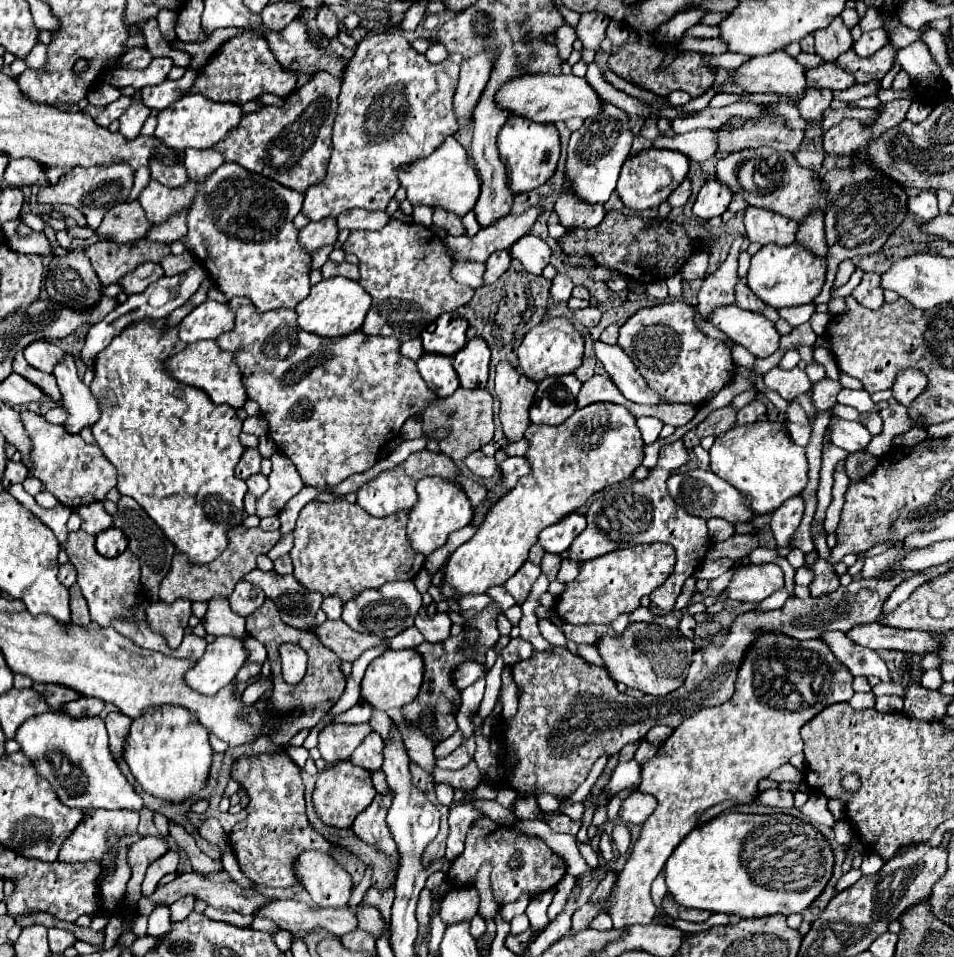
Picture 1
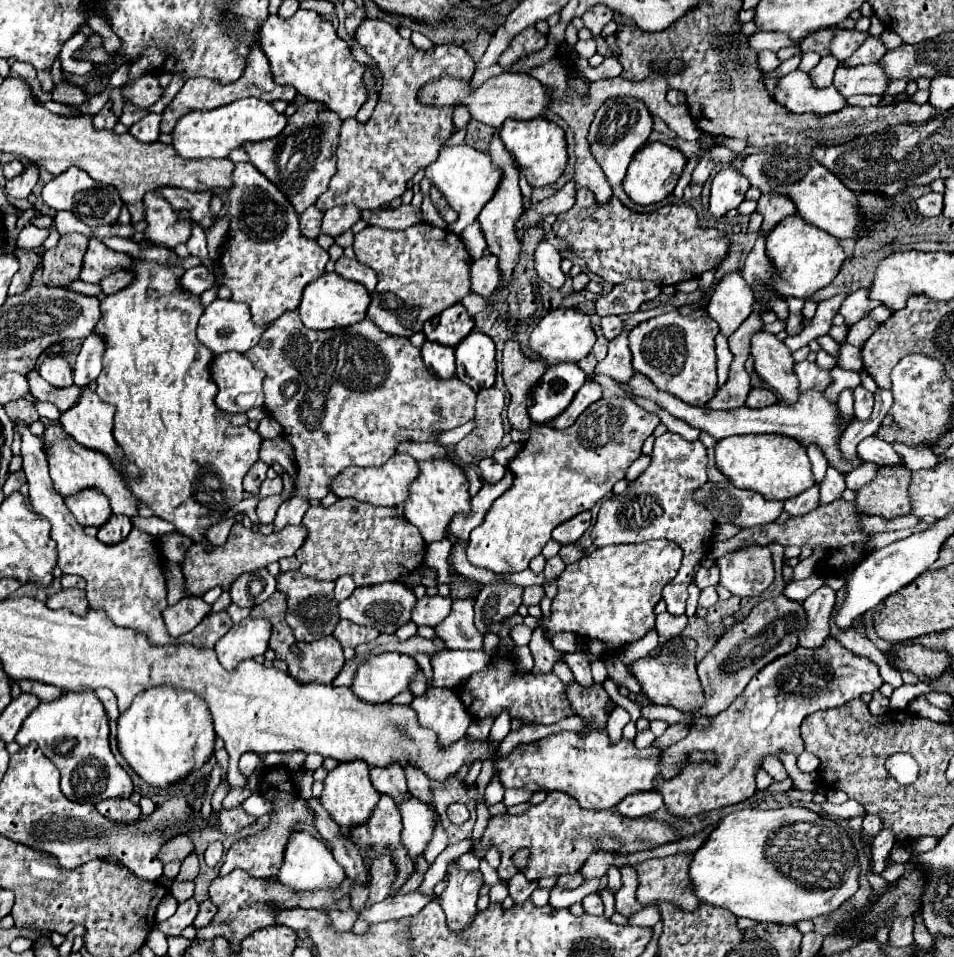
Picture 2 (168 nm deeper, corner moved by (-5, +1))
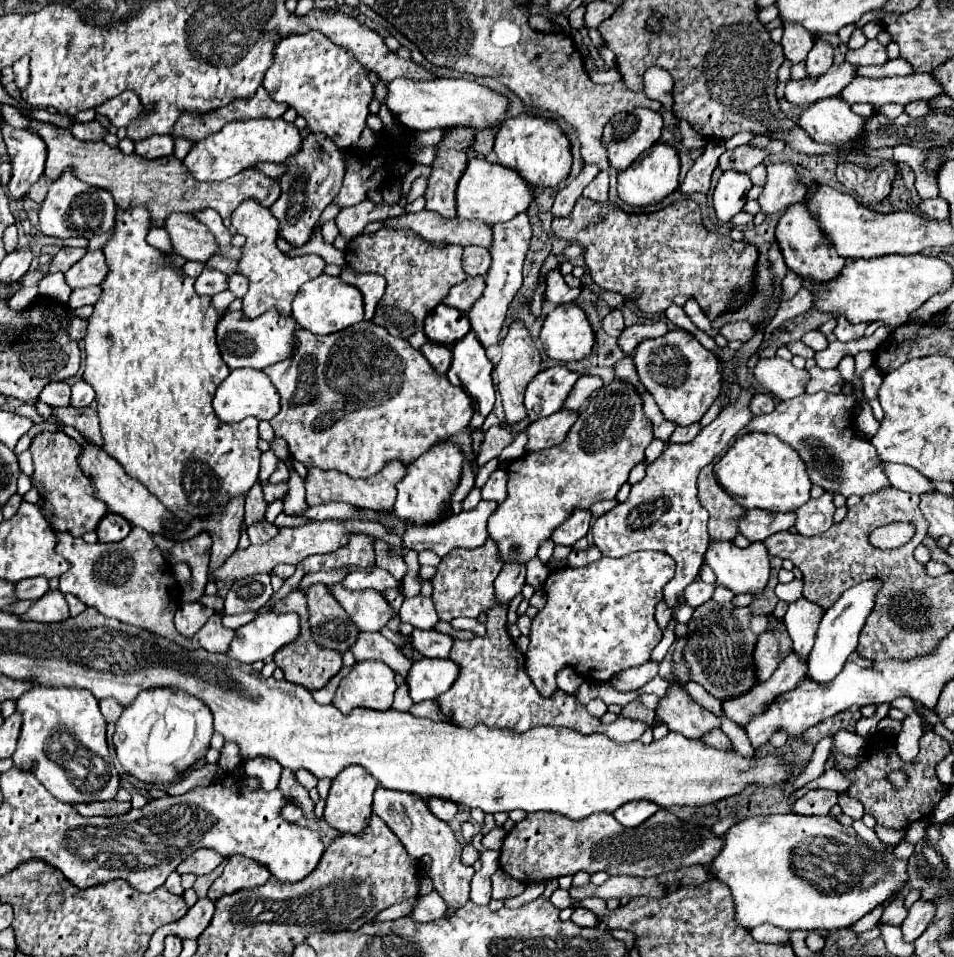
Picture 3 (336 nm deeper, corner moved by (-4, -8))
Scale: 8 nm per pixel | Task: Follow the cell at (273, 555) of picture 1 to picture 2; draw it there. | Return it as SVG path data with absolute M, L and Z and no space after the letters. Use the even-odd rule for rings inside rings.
M286 311L264 329L260 343L244 355L256 369L266 373L264 407L286 431L282 435L292 443L298 465L296 495L280 505L274 519L274 531L280 531L286 525L300 525L310 501L324 499L332 481L344 469L354 465L380 467L396 453L398 443L430 441L434 439L434 433L460 427L474 419L476 393L468 385L456 377L452 381L440 381L440 377L430 373L424 365L420 349L412 347L404 337L376 329L368 319L344 329L314 331L302 325L298 311Z

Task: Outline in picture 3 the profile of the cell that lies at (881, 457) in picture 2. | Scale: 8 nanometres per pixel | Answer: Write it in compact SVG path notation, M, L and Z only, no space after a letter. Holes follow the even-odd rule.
M885 464L885 472L889 476L891 486L903 490L903 492L911 492L911 494L927 494L933 492L935 486L931 484L931 480L923 478L923 474L919 474L915 468L911 466L903 466L903 464Z

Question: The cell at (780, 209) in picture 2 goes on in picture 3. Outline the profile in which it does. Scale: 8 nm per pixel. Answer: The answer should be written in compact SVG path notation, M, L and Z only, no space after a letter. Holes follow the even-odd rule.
M791 162L767 164L767 182L759 196L761 212L775 214L783 212L791 204L805 200L805 184Z

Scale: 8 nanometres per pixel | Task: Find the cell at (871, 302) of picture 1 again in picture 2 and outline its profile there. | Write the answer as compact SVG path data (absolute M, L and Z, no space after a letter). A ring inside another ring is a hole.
M858 289L844 299L840 313L846 319L846 325L854 325L856 321L862 319L862 315L866 315L868 311L872 311L874 307L880 305L878 301L872 301L868 295L870 295L870 289Z

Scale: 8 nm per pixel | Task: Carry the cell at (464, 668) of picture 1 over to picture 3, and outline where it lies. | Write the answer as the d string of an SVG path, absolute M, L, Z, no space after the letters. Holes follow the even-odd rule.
M449 658L415 660L407 674L409 696L413 698L413 702L433 700L453 686L457 674L459 674L459 666L455 666L455 662L451 662Z

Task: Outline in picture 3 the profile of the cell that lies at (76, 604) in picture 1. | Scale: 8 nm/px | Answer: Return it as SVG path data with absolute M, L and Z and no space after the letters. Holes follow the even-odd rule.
M51 590L43 598L33 602L33 606L25 614L21 614L21 618L27 622L43 622L43 624L63 622L69 618L65 596L59 590Z

